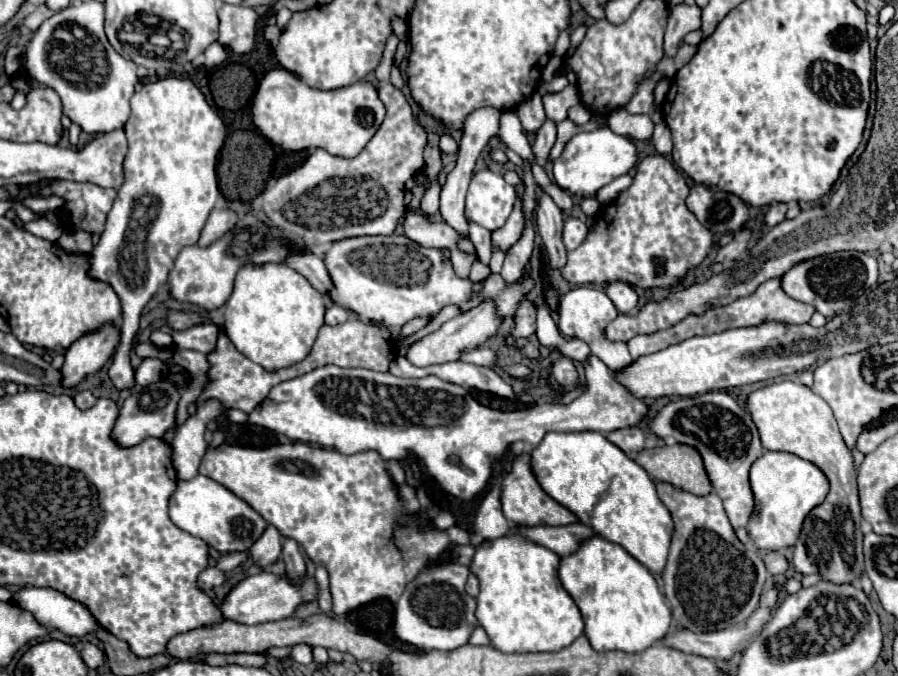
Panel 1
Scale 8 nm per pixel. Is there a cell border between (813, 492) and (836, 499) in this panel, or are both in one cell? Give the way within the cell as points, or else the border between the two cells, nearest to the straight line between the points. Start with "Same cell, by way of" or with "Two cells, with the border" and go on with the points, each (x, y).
Two cells, with the border (798, 456), (816, 465), (829, 481), (829, 491), (824, 502), (816, 505), (808, 513), (801, 530)

